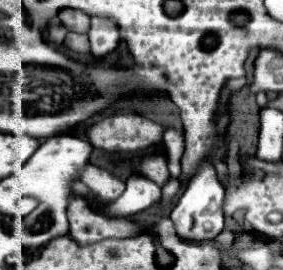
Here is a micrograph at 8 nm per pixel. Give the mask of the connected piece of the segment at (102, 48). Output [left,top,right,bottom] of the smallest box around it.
[89,18,119,58]

